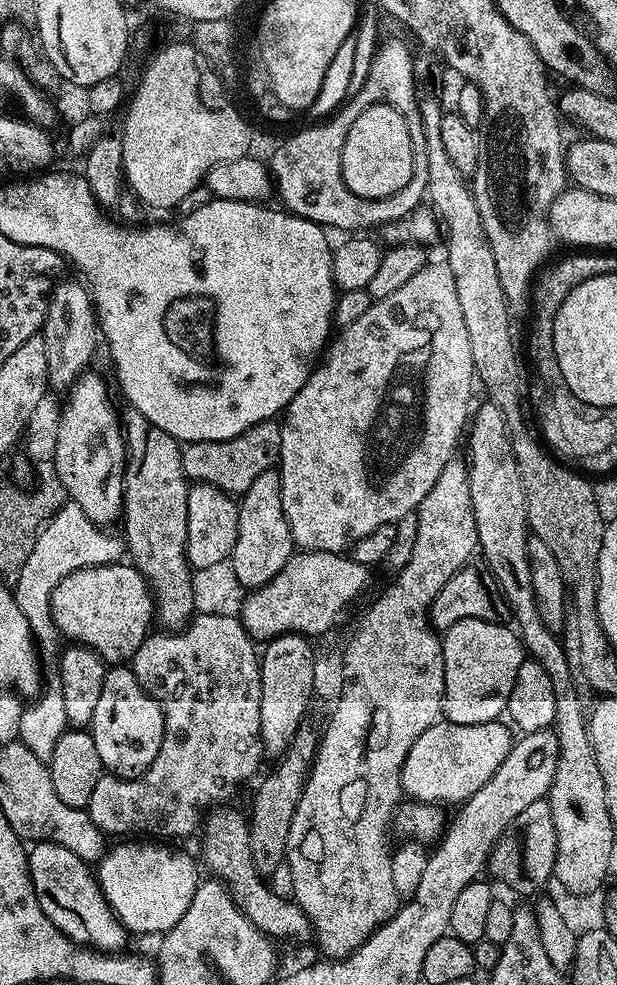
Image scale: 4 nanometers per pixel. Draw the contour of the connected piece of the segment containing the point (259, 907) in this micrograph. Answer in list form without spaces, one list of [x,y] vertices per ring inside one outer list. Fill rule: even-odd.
[[[232,806],[217,807],[209,820],[207,817],[208,837],[200,844],[200,852],[204,855],[203,867],[208,867],[212,871],[209,873],[227,888],[232,901],[240,907],[240,913],[250,918],[250,922],[254,922],[254,926],[258,926],[260,932],[277,941],[297,940],[300,944],[311,941],[314,933],[307,914],[296,905],[295,899],[283,900],[274,889],[267,888],[264,885],[267,883],[252,864],[250,834],[245,813],[235,812],[228,807]]]

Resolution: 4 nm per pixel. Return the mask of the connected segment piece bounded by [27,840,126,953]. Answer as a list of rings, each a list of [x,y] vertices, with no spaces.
[[[49,840],[33,843],[27,853],[28,873],[42,914],[78,946],[97,948],[100,952],[120,952],[126,929],[106,902],[89,861]]]

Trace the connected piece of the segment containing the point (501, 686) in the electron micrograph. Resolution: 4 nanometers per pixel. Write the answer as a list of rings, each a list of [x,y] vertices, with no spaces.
[[[460,619],[445,629],[443,646],[444,690],[441,715],[449,724],[478,725],[499,719],[507,709],[518,666],[526,658],[519,635],[496,620]]]

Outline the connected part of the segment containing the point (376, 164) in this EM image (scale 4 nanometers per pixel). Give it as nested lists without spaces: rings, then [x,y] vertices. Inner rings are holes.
[[[371,104],[358,114],[358,118],[349,121],[340,152],[340,173],[352,194],[367,200],[392,196],[410,180],[412,172],[409,127],[402,112],[389,104]]]

